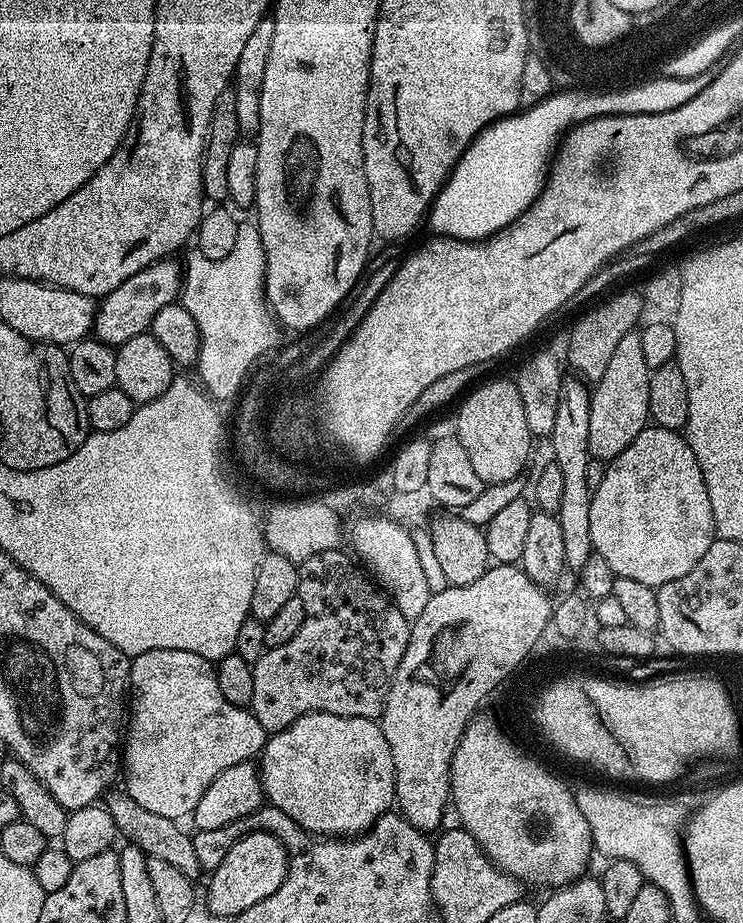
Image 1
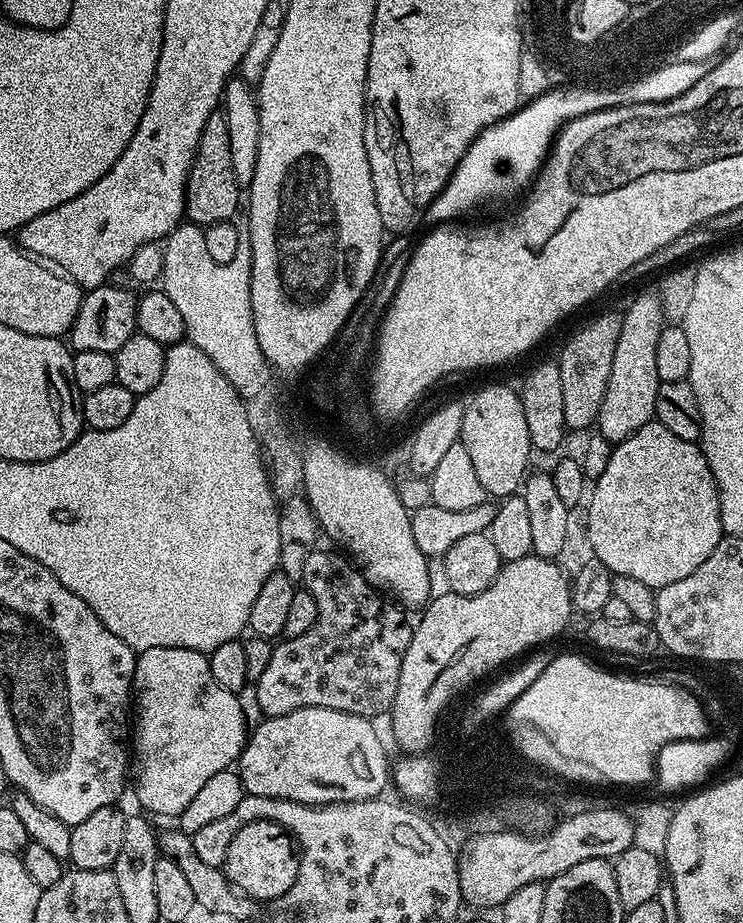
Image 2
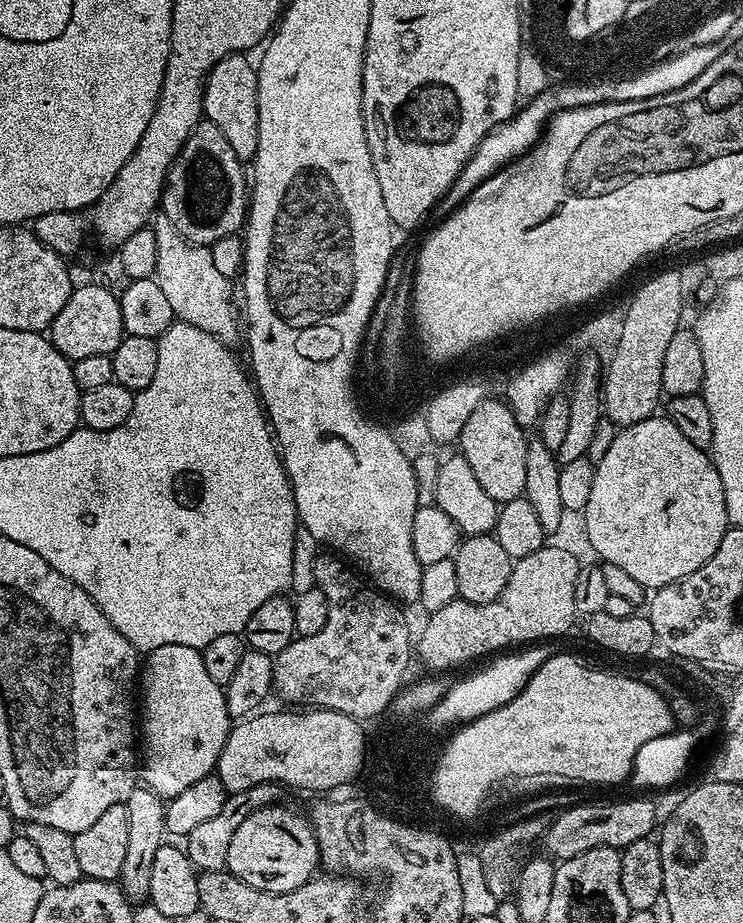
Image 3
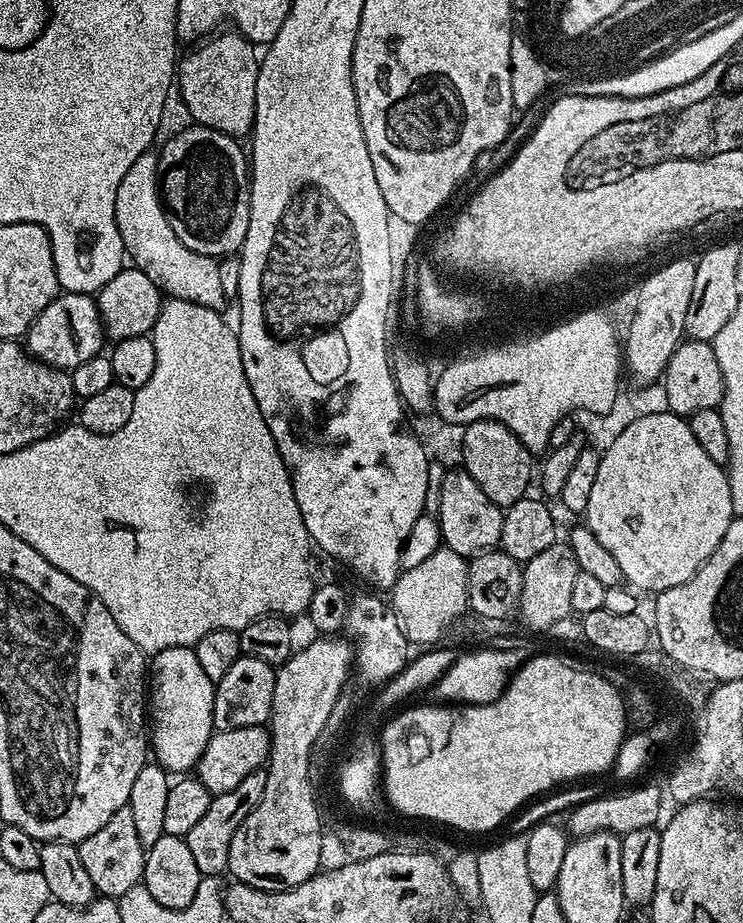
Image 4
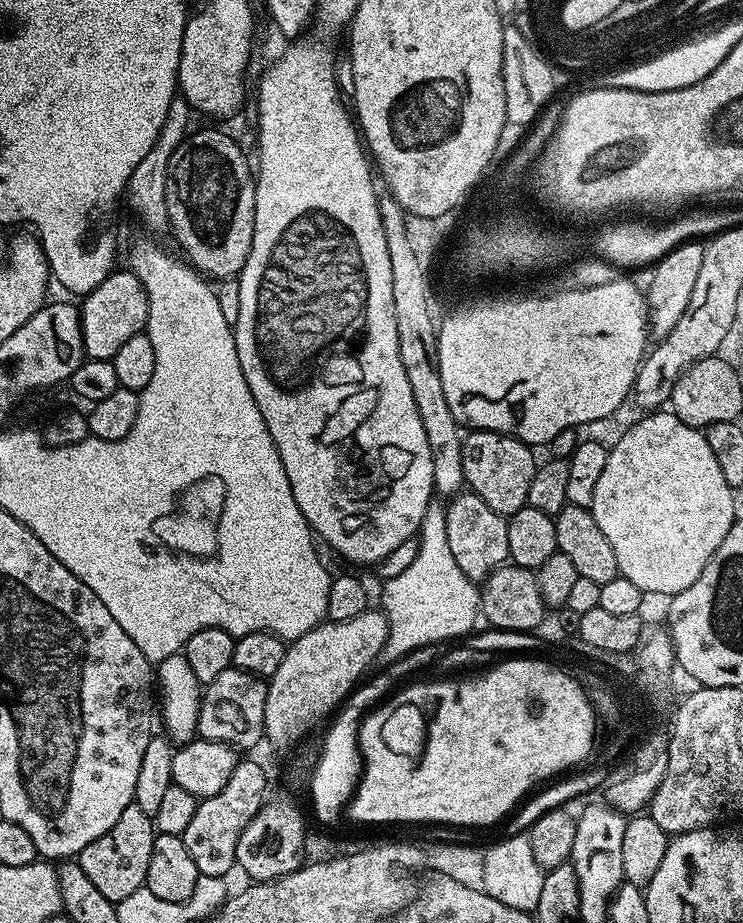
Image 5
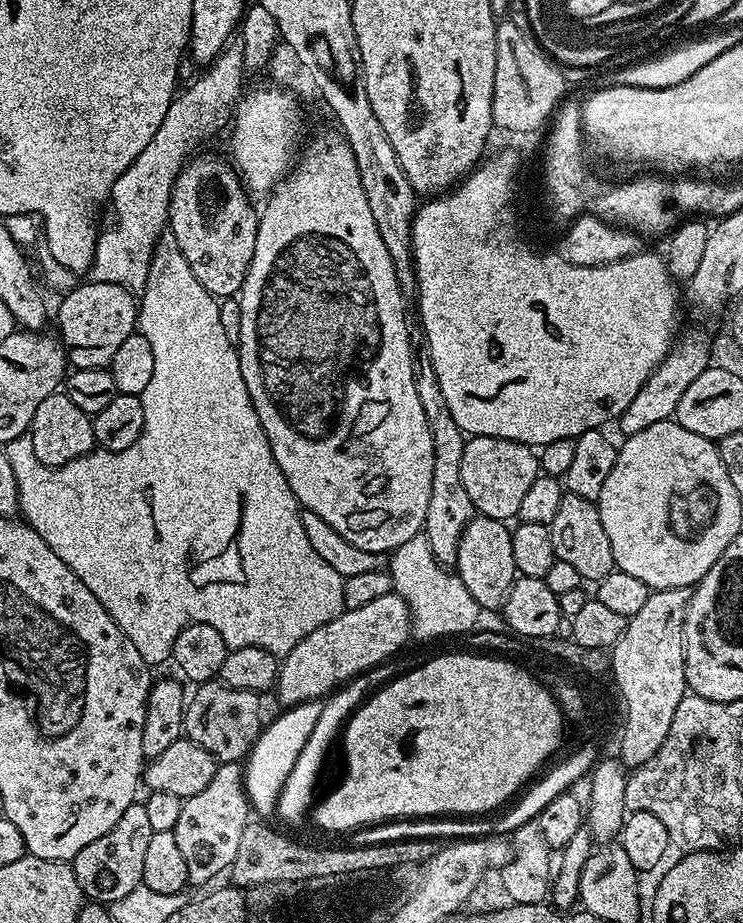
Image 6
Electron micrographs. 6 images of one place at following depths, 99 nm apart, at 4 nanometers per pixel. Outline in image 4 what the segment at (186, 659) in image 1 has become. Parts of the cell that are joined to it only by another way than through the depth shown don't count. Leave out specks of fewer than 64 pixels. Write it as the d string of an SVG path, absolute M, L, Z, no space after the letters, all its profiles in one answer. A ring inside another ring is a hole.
M195 647L167 648L150 660L150 752L169 774L188 774L199 764L216 728L216 685L206 678Z

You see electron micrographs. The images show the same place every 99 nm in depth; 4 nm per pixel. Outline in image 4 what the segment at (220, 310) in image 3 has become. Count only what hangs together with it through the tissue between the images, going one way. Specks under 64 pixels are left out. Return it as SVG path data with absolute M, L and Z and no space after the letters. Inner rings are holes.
M143 152L130 166L115 199L115 220L122 235L125 253L131 263L144 273L161 291L173 299L194 302L207 308L221 309L226 299L218 275L218 262L186 247L170 226L159 188L159 153Z

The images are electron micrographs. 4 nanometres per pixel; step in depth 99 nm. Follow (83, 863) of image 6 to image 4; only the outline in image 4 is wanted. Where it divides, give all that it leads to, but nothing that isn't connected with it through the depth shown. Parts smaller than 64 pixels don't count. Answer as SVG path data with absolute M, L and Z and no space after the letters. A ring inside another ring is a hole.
M128 807L116 811L106 826L100 827L90 838L81 840L79 845L82 866L90 874L97 893L104 898L119 898L144 878L144 853L146 851L138 830L134 827L134 813Z

